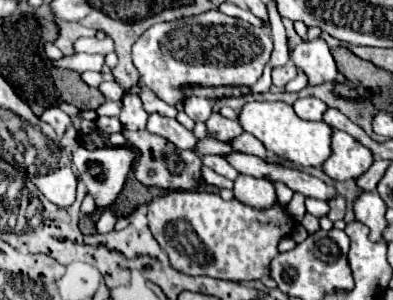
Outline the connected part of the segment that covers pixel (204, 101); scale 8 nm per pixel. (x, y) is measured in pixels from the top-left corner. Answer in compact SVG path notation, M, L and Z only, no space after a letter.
M190 96L184 104L184 112L194 122L206 122L210 118L210 114L214 112L214 104L220 98L198 98L198 96Z

